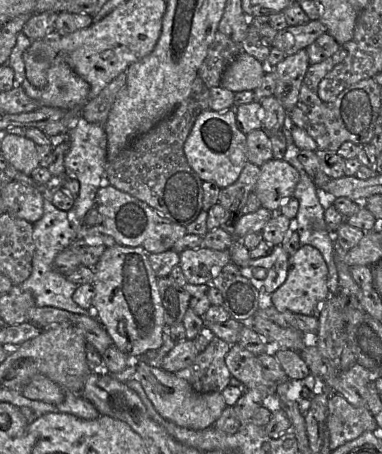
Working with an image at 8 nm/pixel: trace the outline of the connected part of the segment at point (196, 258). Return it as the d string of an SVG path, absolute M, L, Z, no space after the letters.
M200 247L185 250L179 255L182 272L187 282L193 285L210 286L221 269L231 262L228 250L217 251Z

